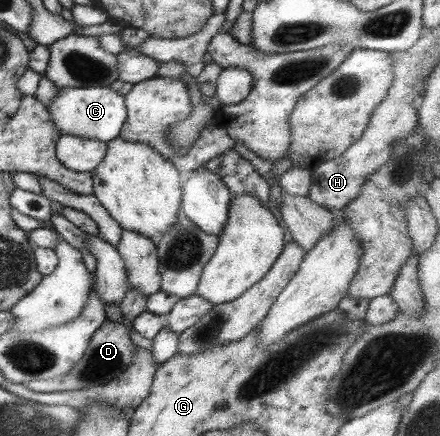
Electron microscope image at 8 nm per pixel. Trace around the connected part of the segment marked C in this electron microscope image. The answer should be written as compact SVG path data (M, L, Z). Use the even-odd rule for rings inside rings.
M108 86L60 87L47 106L56 132L77 136L84 140L107 143L119 136L126 118L123 97Z

